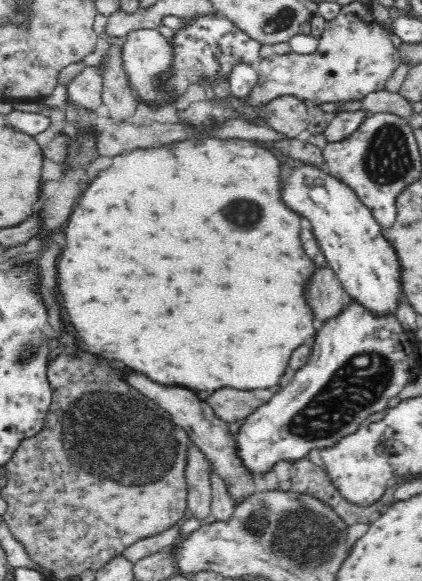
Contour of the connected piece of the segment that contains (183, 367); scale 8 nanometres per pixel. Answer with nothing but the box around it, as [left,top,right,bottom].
[57,139,316,395]

